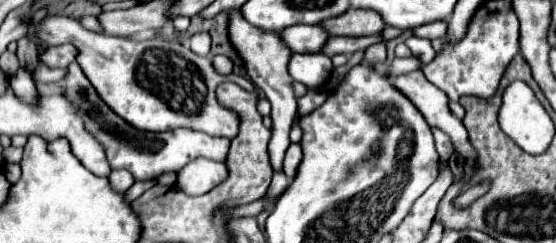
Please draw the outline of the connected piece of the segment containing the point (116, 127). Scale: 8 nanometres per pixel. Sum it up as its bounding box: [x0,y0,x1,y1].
[65,63,229,181]

